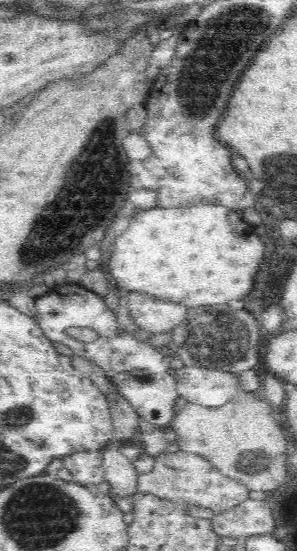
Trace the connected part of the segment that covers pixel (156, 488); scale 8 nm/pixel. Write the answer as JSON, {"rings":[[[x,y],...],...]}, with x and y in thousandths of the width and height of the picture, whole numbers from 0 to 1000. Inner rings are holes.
{"rings":[[[603,817],[562,819],[519,831],[519,849],[468,860],[458,893],[512,897],[549,909],[673,918],[721,933],[751,933],[838,906],[838,893],[811,875],[737,857],[687,828]]]}

